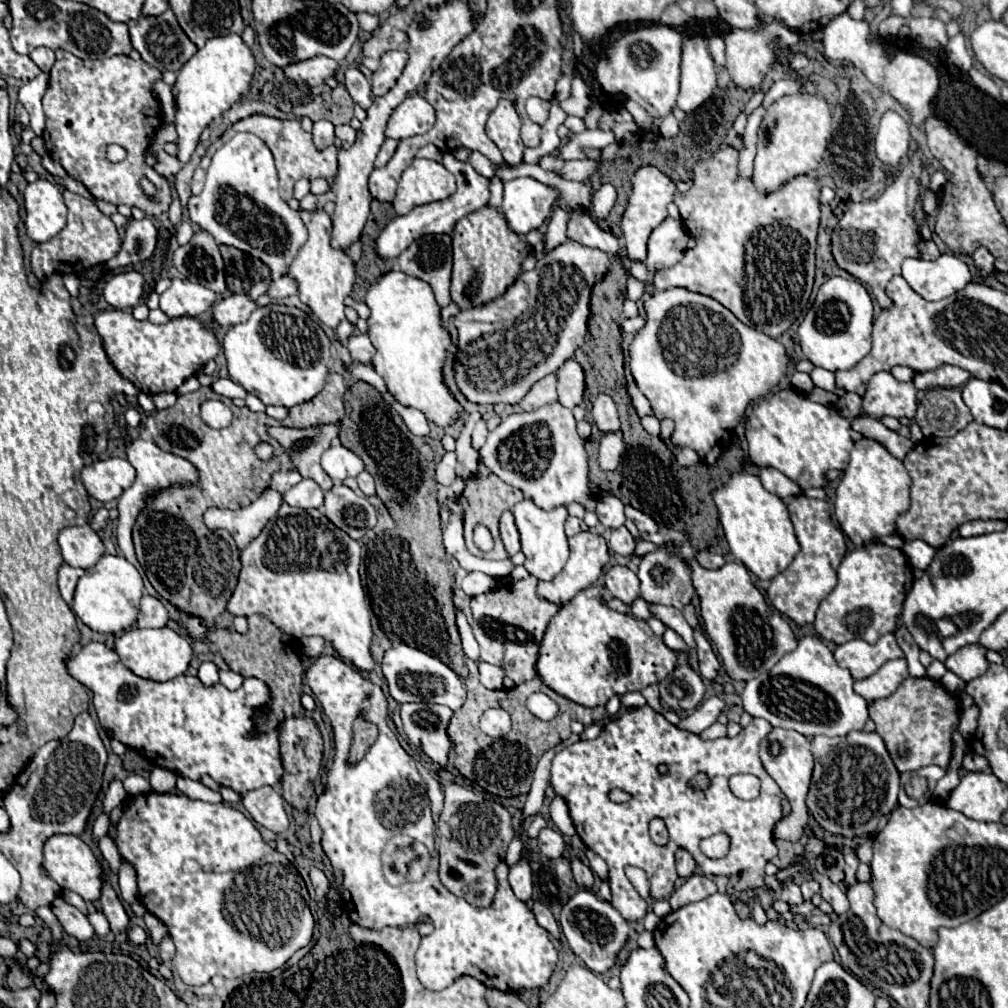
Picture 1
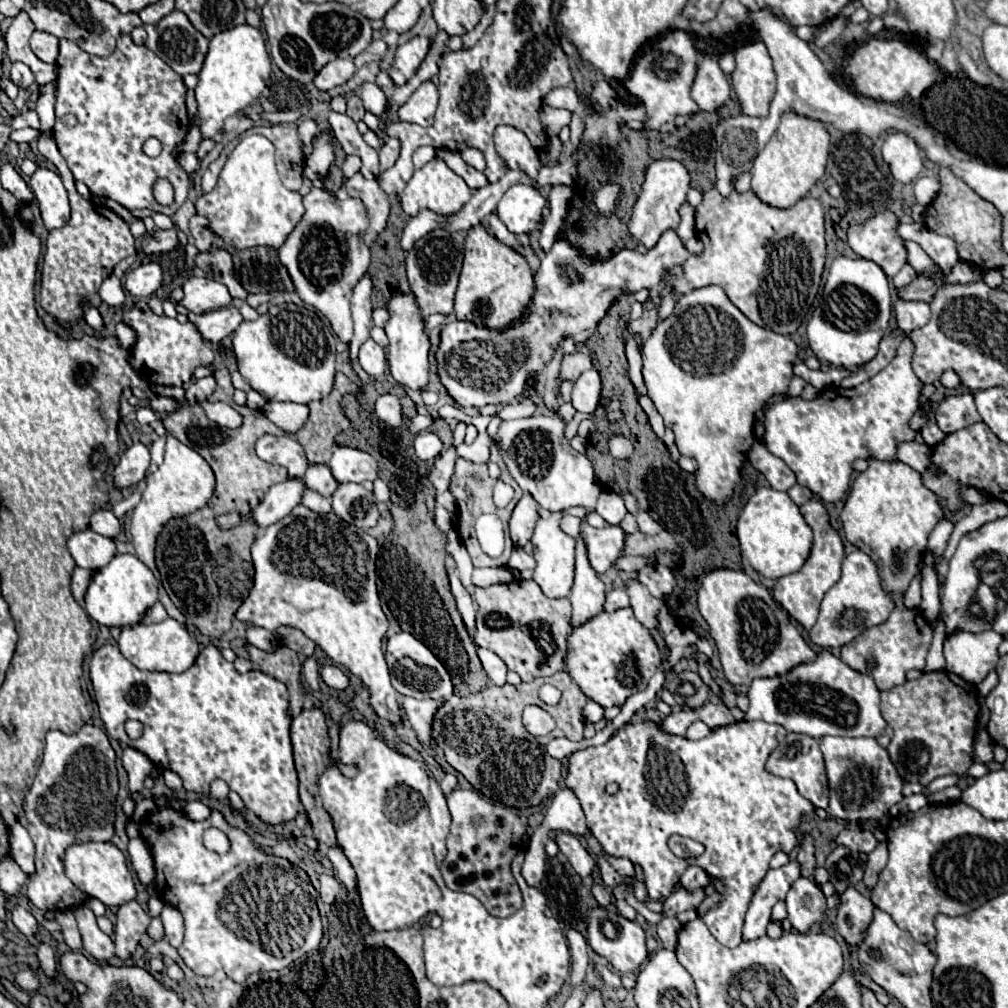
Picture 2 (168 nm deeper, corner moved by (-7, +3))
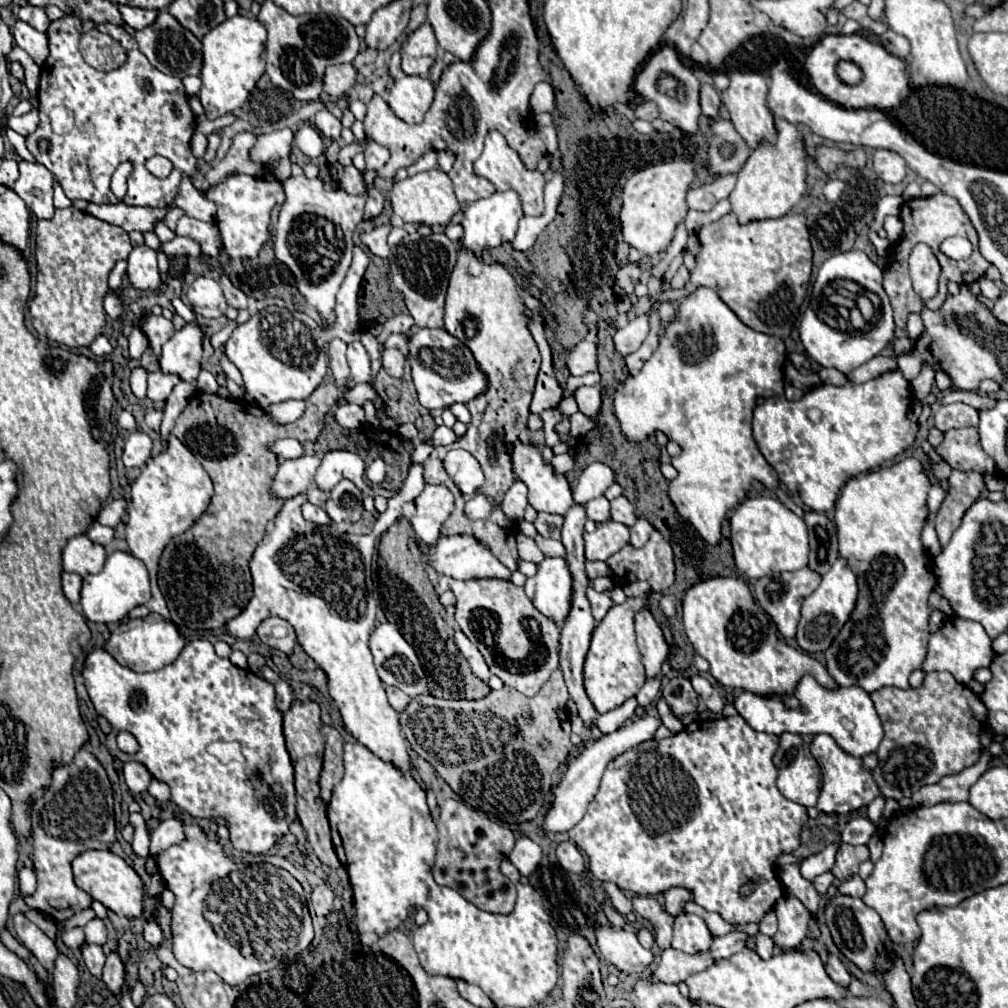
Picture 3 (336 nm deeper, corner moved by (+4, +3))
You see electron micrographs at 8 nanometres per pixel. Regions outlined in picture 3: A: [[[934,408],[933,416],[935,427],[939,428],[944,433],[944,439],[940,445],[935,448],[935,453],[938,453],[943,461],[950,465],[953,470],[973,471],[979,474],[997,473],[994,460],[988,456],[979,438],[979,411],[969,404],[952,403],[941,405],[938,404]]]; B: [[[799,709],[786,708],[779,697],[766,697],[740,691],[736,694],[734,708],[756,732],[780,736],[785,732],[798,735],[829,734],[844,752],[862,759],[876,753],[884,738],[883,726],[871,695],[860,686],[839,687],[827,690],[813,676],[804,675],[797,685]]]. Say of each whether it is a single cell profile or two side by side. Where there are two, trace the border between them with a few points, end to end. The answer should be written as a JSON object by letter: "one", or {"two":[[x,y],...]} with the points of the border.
{"A":{"two":[[976,427],[958,427],[948,429],[944,433]]},"B":"one"}

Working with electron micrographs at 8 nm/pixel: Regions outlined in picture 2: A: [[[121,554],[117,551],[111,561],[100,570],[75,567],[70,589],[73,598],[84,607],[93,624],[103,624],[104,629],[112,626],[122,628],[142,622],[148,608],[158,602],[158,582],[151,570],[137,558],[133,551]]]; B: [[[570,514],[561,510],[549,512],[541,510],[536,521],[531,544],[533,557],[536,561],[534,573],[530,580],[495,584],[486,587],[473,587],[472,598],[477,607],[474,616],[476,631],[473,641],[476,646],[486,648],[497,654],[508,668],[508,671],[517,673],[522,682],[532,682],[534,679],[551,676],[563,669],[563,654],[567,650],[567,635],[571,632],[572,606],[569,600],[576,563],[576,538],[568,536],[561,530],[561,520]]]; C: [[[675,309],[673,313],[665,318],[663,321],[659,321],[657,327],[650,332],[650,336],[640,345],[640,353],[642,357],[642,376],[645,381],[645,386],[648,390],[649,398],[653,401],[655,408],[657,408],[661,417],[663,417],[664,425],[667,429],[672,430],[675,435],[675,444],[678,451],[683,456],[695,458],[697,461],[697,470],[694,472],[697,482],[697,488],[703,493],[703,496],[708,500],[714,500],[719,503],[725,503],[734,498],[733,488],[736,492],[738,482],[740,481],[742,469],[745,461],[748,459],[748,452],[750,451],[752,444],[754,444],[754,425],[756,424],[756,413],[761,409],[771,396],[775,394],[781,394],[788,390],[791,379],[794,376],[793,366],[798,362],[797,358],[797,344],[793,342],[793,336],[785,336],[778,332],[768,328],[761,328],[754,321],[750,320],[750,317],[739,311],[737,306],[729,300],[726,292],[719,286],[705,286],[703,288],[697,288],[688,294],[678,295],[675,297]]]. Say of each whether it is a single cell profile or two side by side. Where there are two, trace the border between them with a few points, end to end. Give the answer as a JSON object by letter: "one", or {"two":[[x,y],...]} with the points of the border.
{"A":{"two":[[94,571],[83,596],[84,606]]},"B":{"two":[[531,579],[549,597],[567,597]]},"C":"one"}

